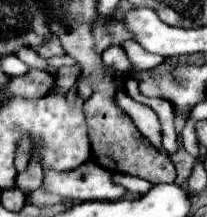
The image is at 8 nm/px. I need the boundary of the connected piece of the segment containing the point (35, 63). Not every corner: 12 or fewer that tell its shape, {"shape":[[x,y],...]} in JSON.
{"shape":[[34,49],[18,51],[24,63],[32,69],[48,70],[45,59],[42,59]]}

